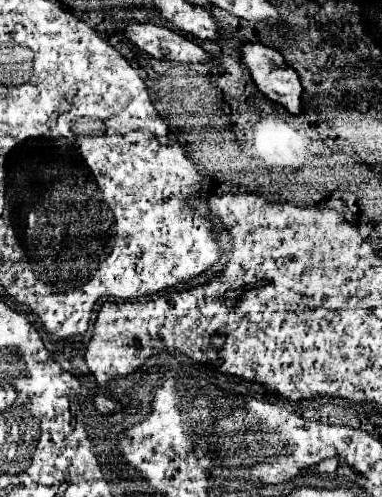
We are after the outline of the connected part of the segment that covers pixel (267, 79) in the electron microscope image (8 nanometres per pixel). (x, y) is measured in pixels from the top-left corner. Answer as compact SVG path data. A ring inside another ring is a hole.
M246 43L242 47L242 63L250 69L254 83L270 101L282 105L292 115L304 113L300 77L276 49L262 43Z

